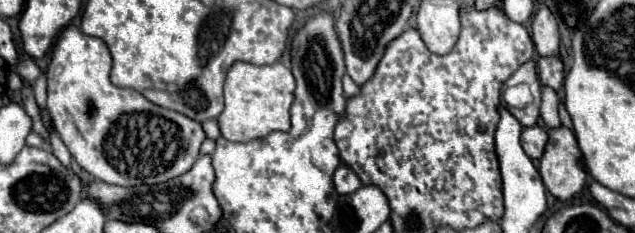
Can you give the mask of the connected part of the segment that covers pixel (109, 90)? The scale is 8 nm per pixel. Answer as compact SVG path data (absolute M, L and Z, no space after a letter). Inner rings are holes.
M74 24L64 28L52 48L52 60L48 64L48 112L52 114L54 128L68 146L72 158L96 180L116 186L162 184L188 172L198 158L200 144L206 138L200 122L152 104L138 90L114 86L110 82L110 68L112 56L106 42L102 38L82 34L82 30Z

